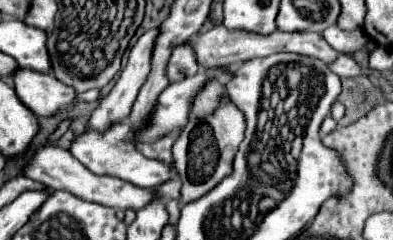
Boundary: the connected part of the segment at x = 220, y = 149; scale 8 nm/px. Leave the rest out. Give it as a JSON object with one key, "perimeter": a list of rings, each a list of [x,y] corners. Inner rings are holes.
{"perimeter":[[[229,96],[221,98],[213,114],[205,118],[189,118],[189,124],[181,130],[179,138],[173,144],[173,160],[177,164],[177,172],[183,182],[181,204],[201,198],[231,172],[233,156],[243,140],[243,132],[245,132],[245,114],[235,106],[235,102]]]}

